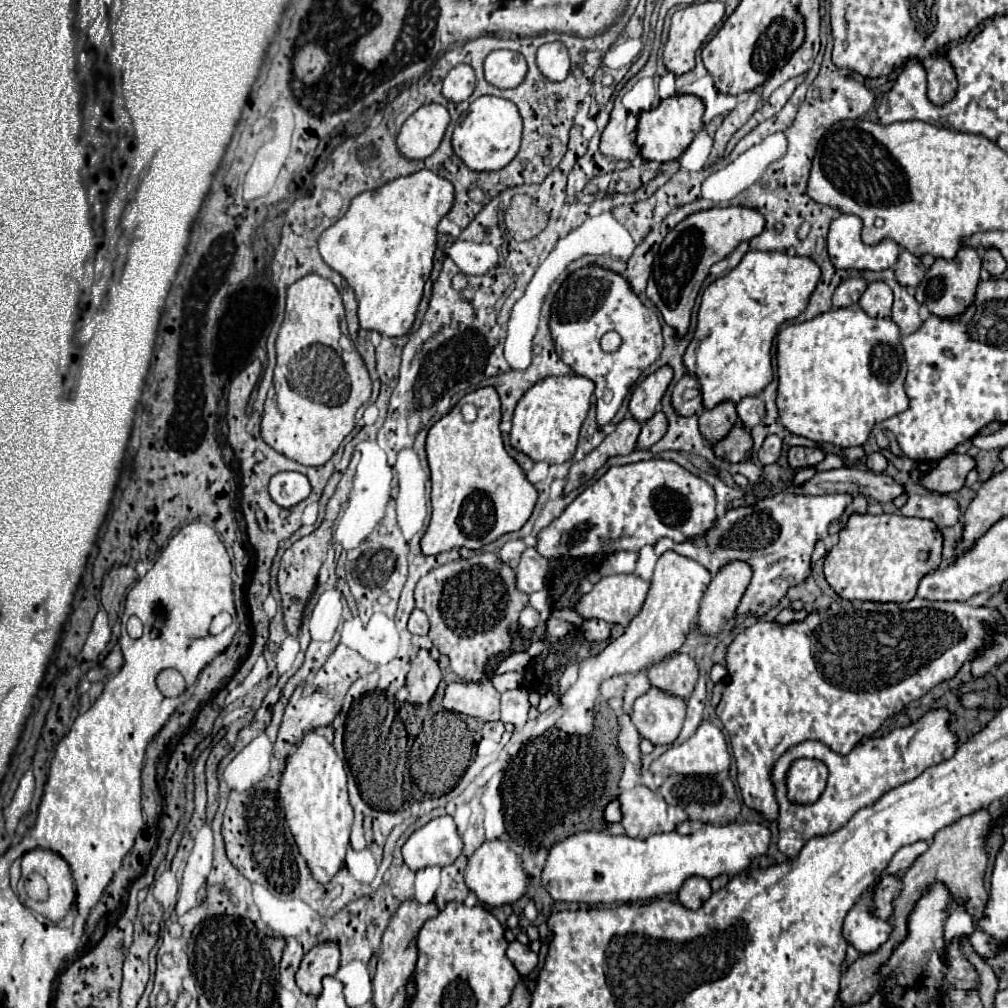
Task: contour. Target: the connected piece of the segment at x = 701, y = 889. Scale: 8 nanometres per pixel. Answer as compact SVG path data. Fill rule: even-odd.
M688 877L678 891L678 901L688 909L698 909L712 895L710 881L704 877Z

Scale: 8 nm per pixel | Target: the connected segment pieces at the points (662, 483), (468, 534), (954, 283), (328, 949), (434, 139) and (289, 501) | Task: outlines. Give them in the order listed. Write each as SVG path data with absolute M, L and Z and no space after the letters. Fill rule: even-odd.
M650 459L610 467L594 485L584 489L548 527L538 533L536 551L544 557L590 557L612 551L640 551L662 537L690 541L716 523L716 495L698 475L666 459Z
M480 387L464 395L448 415L436 421L428 431L426 453L432 473L432 519L420 541L424 555L438 555L442 551L460 547L480 549L504 533L518 531L528 521L538 499L538 491L526 479L522 467L514 461L514 457L510 457L504 449L500 431L500 397L494 387ZM464 403L474 403L478 409L478 417L472 423L466 423L460 415L460 407Z
M962 247L952 261L936 259L934 265L926 271L922 283L918 285L916 301L926 305L928 311L938 317L952 317L962 313L974 301L976 285L980 281L980 267L982 267L980 255L972 247Z
M326 941L316 947L312 947L296 973L296 983L298 987L308 993L308 995L318 995L322 989L322 977L334 975L338 971L338 961L340 961L340 949L336 941Z
M424 105L414 111L398 133L398 151L406 159L426 159L440 145L450 115L444 105Z
M276 473L270 479L268 493L280 507L294 507L310 495L310 483L302 473Z

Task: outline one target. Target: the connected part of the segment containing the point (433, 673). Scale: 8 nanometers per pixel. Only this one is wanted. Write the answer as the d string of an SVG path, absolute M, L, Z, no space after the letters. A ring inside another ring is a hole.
M420 649L418 655L410 663L410 673L406 677L408 687L408 701L414 705L428 703L442 679L438 663L430 657L426 649Z

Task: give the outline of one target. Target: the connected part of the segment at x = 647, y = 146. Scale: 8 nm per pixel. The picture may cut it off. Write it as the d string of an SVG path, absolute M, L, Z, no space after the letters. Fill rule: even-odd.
M672 95L668 99L662 99L658 107L640 113L636 127L638 133L636 145L640 147L640 155L648 161L658 163L666 163L680 157L692 143L694 135L704 127L702 115L704 115L704 103L696 95Z

